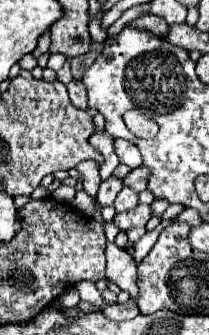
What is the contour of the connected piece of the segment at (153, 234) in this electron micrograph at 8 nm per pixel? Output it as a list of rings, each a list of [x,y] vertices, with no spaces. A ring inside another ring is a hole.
[[[170,218],[170,220],[162,220],[154,230],[150,230],[150,232],[146,232],[136,244],[134,244],[134,254],[132,254],[132,258],[134,258],[134,262],[136,262],[136,266],[146,258],[146,254],[152,250],[152,246],[154,246],[154,242],[158,240],[158,236],[160,236],[160,232],[166,228],[166,226],[170,226],[172,222],[174,222],[176,218]]]

